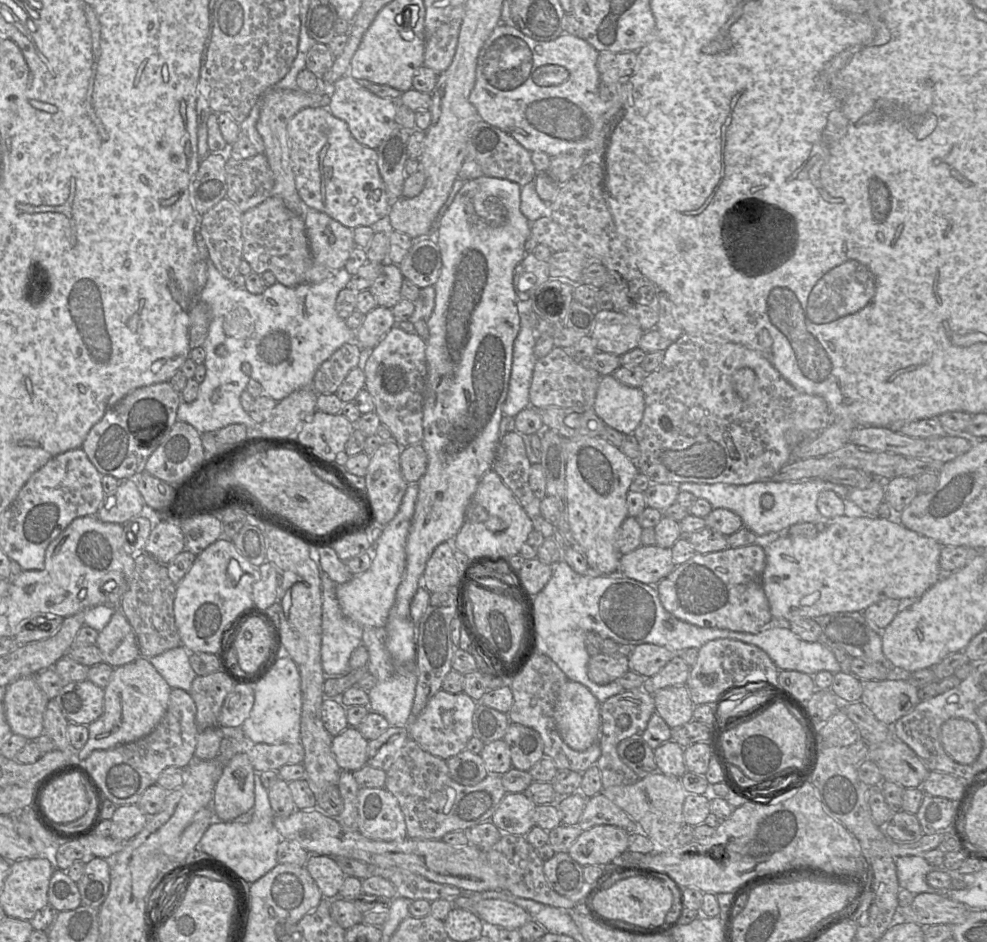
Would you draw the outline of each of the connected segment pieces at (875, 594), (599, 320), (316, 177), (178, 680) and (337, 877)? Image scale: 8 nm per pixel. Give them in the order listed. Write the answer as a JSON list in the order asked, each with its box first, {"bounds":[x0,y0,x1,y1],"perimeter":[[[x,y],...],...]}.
[{"bounds":[762,510,942,621],"perimeter":[[[853,510],[829,520],[813,538],[783,533],[764,547],[766,566],[762,585],[772,619],[792,621],[839,612],[863,612],[870,605],[887,598],[899,599],[909,605],[942,577],[939,565],[941,547],[936,540],[901,523]]]},{"bounds":[589,309,643,356],"perimeter":[[[613,309],[596,313],[589,336],[599,352],[621,356],[638,346],[643,333],[628,316]]]},{"bounds":[288,107,391,229],"perimeter":[[[306,107],[288,122],[290,158],[298,194],[306,208],[326,213],[354,229],[389,215],[391,200],[379,173],[376,149],[360,144],[345,121],[324,107]]]},{"bounds":[148,645,197,692],"perimeter":[[[180,645],[148,660],[171,688],[189,692],[197,676],[190,665],[189,656],[189,651]]]},{"bounds":[305,855,346,899],"perimeter":[[[310,855],[305,867],[324,898],[335,899],[339,896],[346,876],[333,857]]]}]

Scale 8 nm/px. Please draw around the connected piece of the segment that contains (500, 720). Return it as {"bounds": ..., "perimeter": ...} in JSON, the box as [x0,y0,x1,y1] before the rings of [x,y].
{"bounds":[473,704,510,744],"perimeter":[[[478,704],[473,714],[473,736],[484,744],[503,739],[510,723],[507,713]]]}

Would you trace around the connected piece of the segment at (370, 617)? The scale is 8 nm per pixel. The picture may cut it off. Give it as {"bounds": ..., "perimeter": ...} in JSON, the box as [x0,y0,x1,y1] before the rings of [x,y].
{"bounds":[336,482,418,626],"perimeter":[[[418,482],[408,483],[399,510],[395,517],[384,526],[381,536],[372,548],[372,564],[360,575],[336,585],[336,597],[342,612],[362,626],[385,626],[390,610],[396,599],[406,563],[406,541],[414,515],[418,496]]]}

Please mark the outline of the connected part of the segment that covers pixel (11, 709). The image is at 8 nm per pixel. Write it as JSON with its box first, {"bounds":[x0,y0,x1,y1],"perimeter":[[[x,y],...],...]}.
{"bounds":[4,675,48,740],"perimeter":[[[36,675],[9,684],[6,687],[4,706],[11,732],[28,740],[39,737],[44,732],[43,716],[48,701],[36,682]]]}

